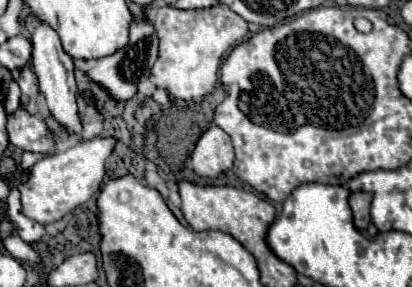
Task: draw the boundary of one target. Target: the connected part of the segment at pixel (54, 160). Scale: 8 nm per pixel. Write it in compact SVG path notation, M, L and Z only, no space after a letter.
M93 137L89 141L81 141L75 147L43 157L35 163L33 173L27 183L17 185L21 191L23 213L43 225L61 219L63 215L71 213L75 207L89 201L101 187L105 177L105 161L115 149L115 137Z

